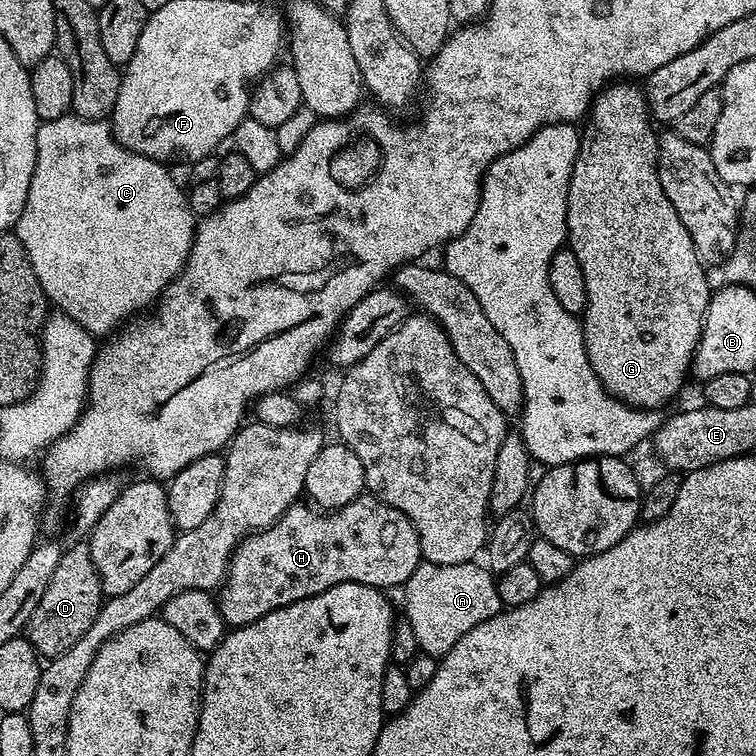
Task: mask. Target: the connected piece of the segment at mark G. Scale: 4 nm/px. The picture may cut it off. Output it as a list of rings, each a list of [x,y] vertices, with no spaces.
[[[612,82],[601,88],[592,102],[592,107],[586,117],[588,125],[582,128],[580,149],[576,155],[576,161],[572,167],[572,177],[568,183],[568,219],[567,247],[582,265],[582,278],[586,284],[586,298],[588,301],[582,313],[584,326],[584,345],[586,354],[590,360],[590,366],[594,368],[594,374],[598,376],[604,389],[612,396],[617,396],[623,404],[630,404],[633,408],[645,410],[663,409],[667,400],[672,400],[680,392],[684,379],[689,379],[692,367],[692,353],[696,351],[700,341],[700,325],[708,309],[708,297],[710,289],[707,284],[706,265],[696,253],[694,242],[682,226],[682,218],[678,218],[678,210],[670,206],[670,198],[662,190],[660,181],[660,142],[658,132],[655,132],[654,121],[648,110],[648,101],[644,98],[644,89],[636,82]]]

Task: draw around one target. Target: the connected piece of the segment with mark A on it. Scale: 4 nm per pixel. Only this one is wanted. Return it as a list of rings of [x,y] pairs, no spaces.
[[[421,562],[414,570],[414,574],[410,574],[408,581],[402,585],[402,593],[404,592],[402,616],[403,619],[408,620],[411,629],[414,630],[419,651],[437,658],[445,656],[454,646],[454,642],[458,642],[458,638],[474,630],[474,626],[498,615],[502,611],[502,605],[496,582],[497,577],[480,562],[455,564],[454,566],[438,566]]]

